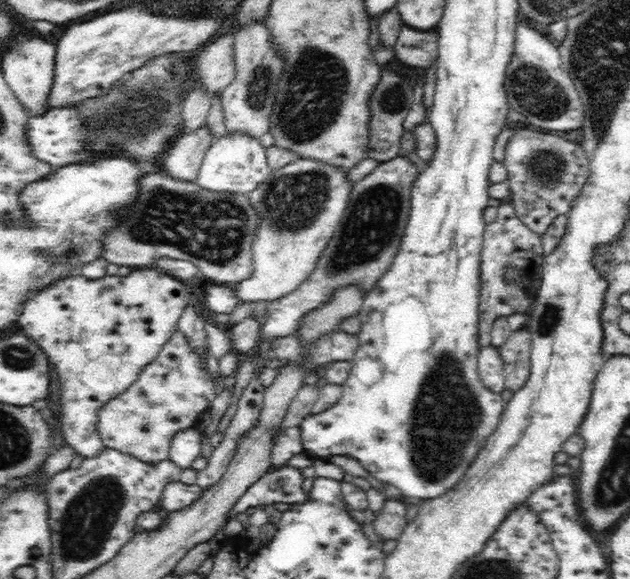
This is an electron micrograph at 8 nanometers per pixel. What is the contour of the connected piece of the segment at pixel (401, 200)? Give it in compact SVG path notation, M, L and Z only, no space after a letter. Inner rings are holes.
M399 156L379 163L370 174L357 182L337 230L316 268L298 288L278 300L268 302L264 318L261 319L259 343L271 343L274 339L296 334L304 316L332 302L334 294L342 288L355 286L361 294L366 294L375 286L400 249L409 219L411 186L420 169L409 159Z

